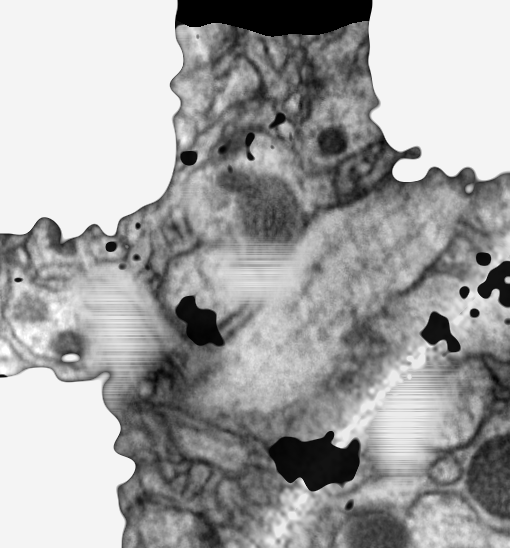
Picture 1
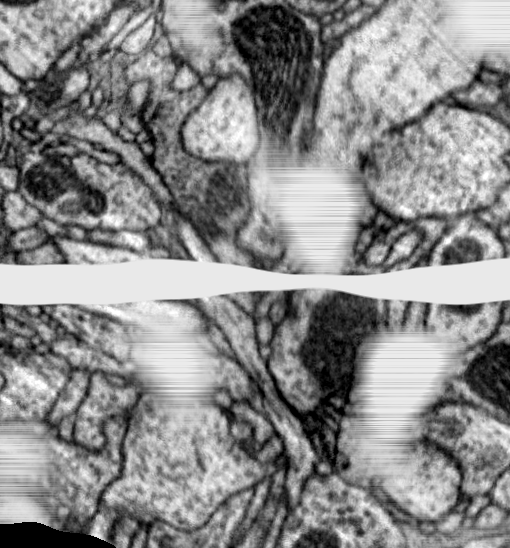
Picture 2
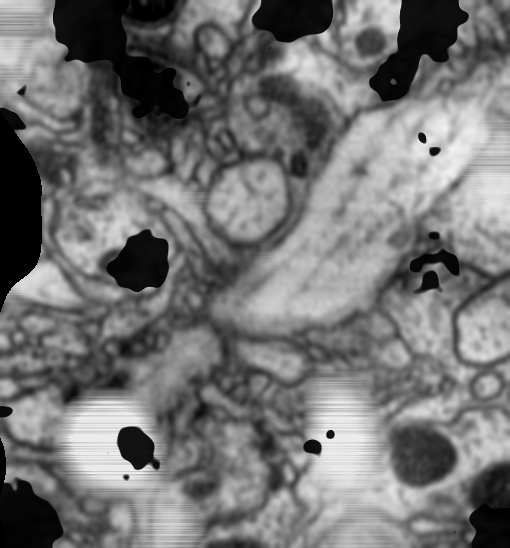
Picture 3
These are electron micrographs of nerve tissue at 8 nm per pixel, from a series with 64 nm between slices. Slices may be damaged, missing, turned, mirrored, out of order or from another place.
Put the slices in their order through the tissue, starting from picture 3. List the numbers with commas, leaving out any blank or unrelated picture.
3, 1, 2

